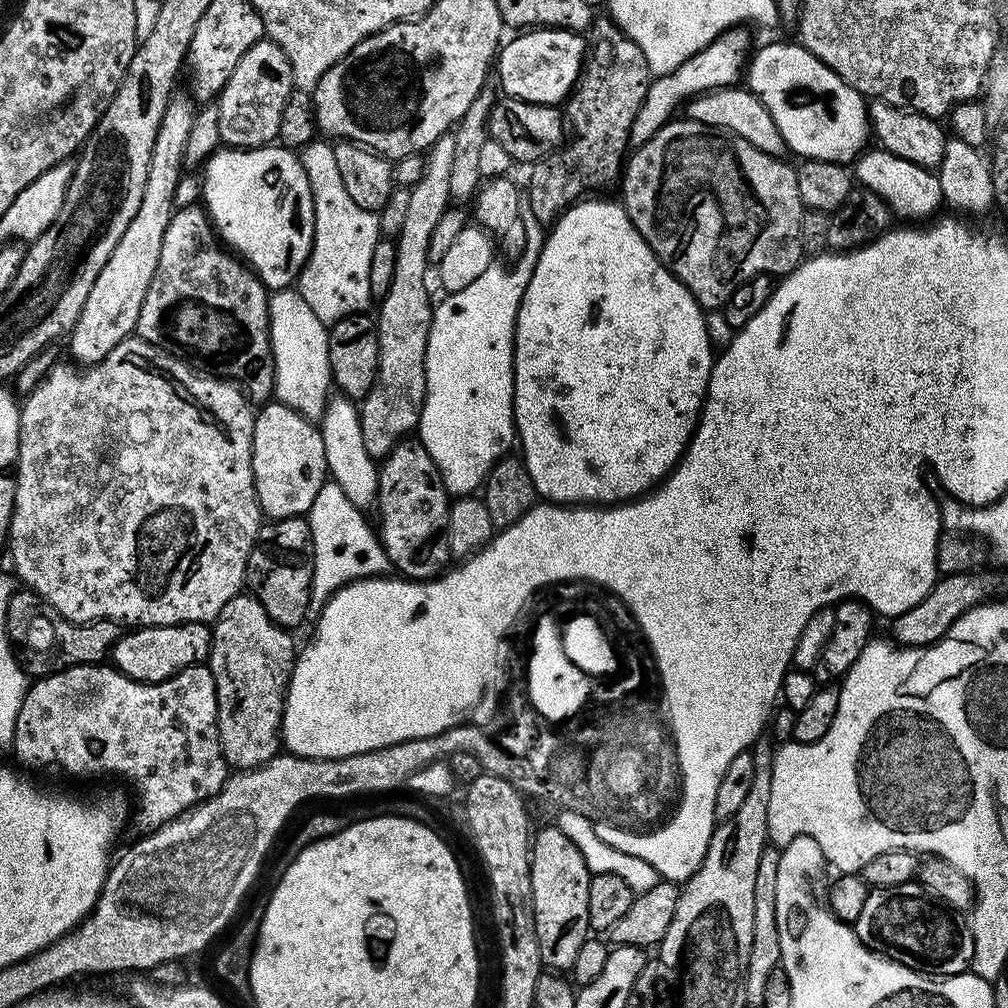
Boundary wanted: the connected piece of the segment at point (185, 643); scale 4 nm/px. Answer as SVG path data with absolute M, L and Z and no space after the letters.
M207 623L140 626L125 631L110 649L110 664L117 671L138 681L156 684L191 664L203 664L212 649L212 634Z

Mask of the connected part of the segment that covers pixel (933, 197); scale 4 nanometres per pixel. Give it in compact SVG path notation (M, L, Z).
M879 146L869 147L856 157L854 180L861 189L878 194L889 204L897 217L905 216L908 219L905 221L908 222L927 221L935 217L944 204L940 177L935 171L918 166L906 158L898 158Z

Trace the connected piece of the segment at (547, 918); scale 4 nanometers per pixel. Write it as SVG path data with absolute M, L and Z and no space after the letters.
M557 826L544 828L531 837L528 869L541 965L548 970L571 970L582 942L590 938L588 915L593 874L588 871L578 846Z

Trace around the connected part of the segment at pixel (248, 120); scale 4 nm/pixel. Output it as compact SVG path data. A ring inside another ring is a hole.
M267 38L254 42L254 46L242 54L238 66L234 66L230 82L226 82L215 101L221 145L243 149L271 145L278 134L278 122L282 122L286 98L290 98L292 91L290 58L286 58L282 46Z

